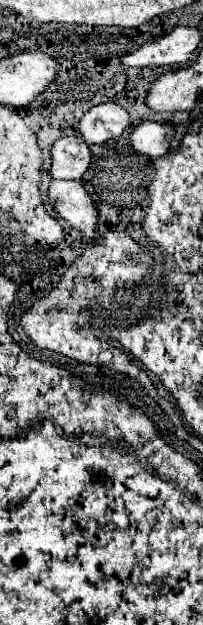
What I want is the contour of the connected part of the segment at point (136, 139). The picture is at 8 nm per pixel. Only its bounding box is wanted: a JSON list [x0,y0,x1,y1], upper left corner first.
[129,121,171,157]

